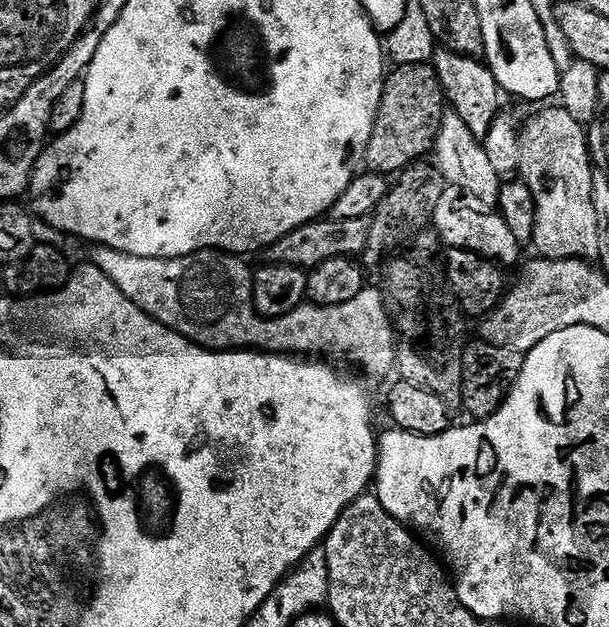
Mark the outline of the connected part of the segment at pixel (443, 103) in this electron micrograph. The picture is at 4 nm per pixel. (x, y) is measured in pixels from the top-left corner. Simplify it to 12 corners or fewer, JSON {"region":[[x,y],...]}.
{"region":[[433,65],[386,79],[364,159],[397,175],[433,151],[448,112]]}

